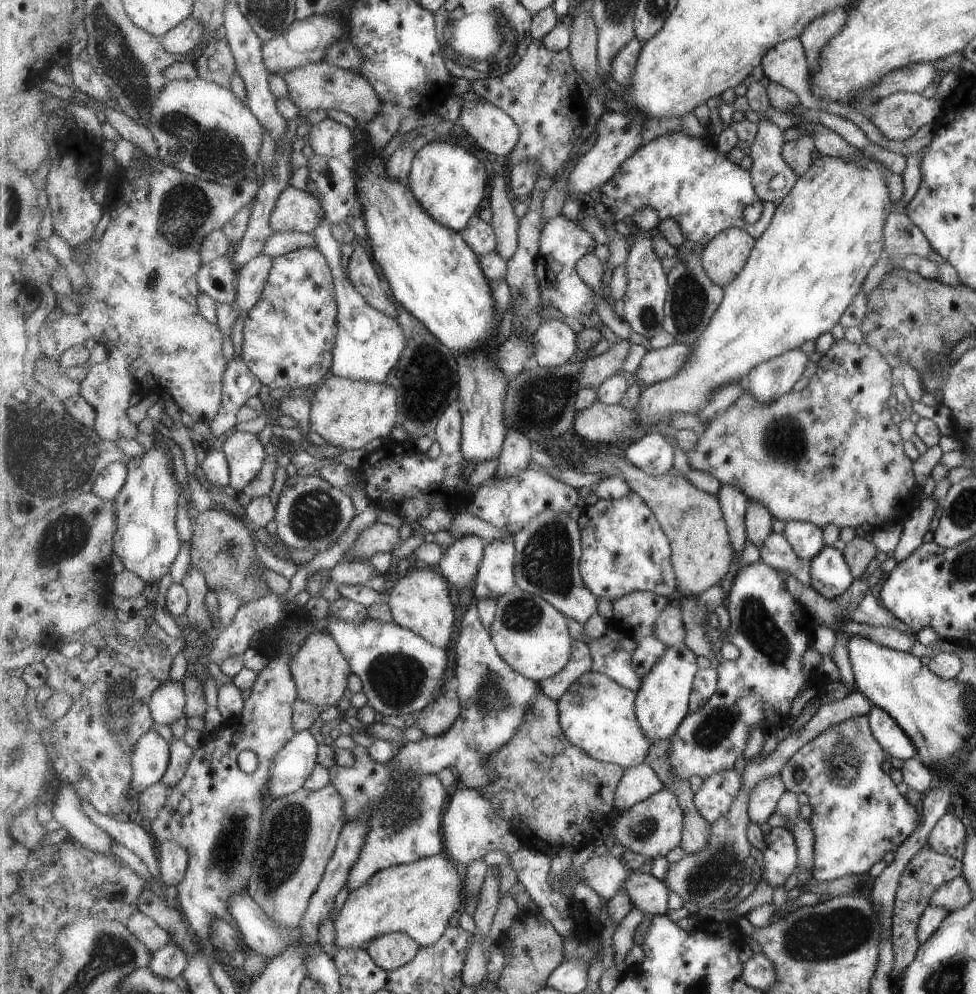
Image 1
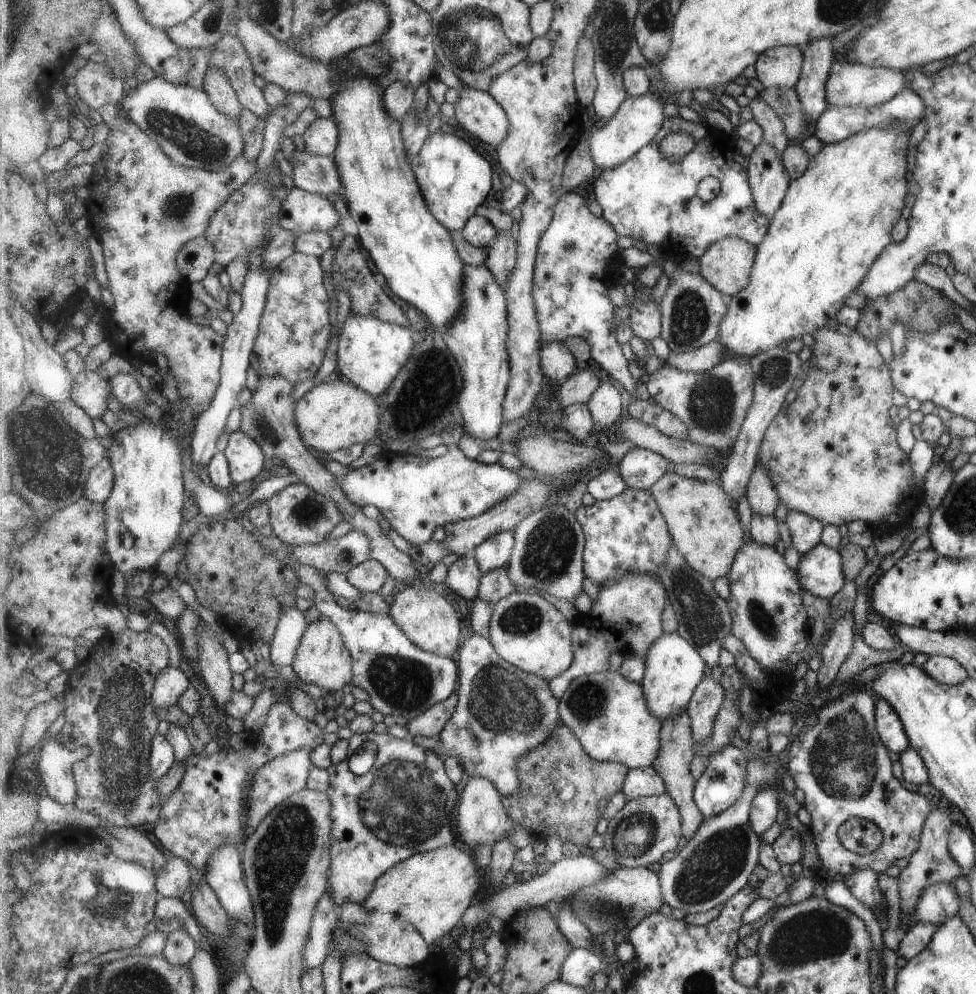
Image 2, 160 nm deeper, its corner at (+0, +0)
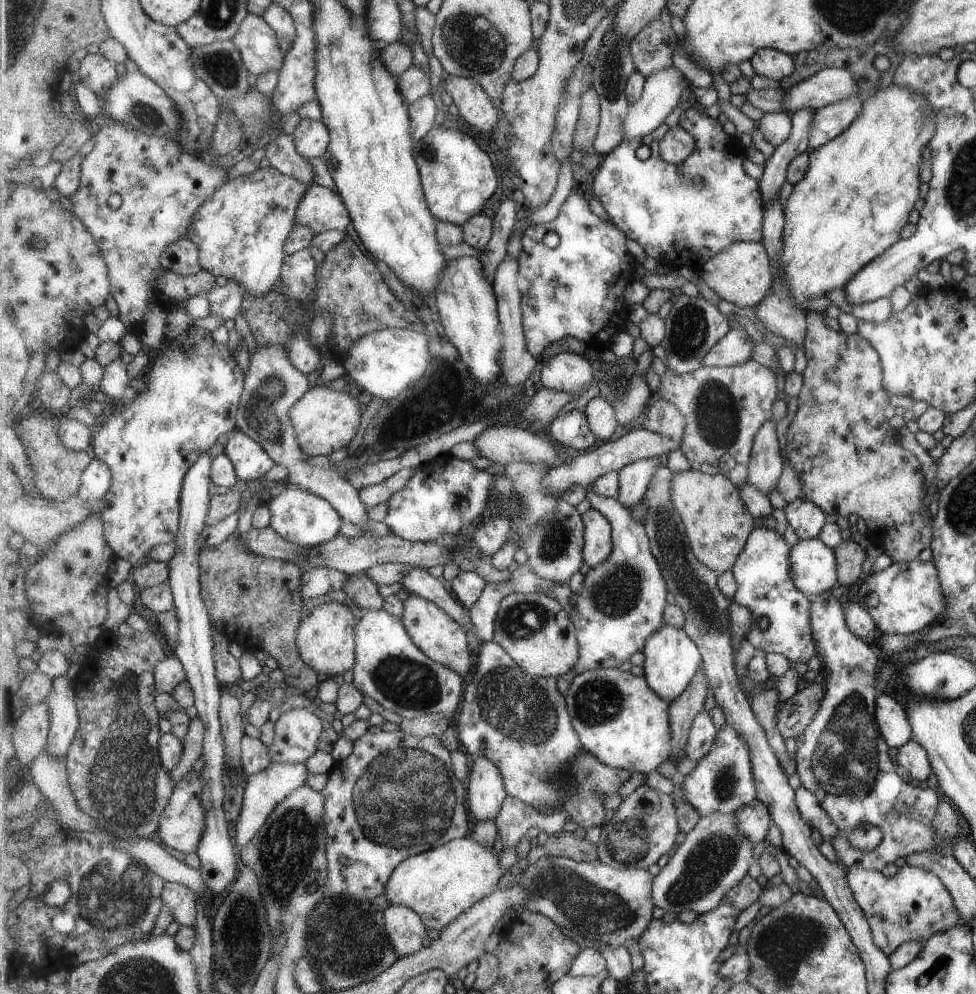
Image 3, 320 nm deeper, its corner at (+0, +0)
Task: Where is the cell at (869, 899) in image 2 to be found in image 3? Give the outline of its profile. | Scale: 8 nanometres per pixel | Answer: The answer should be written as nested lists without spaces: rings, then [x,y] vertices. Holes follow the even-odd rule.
[[[905,863],[891,877],[883,876],[881,871],[849,868],[846,881],[867,919],[873,944],[887,956],[907,941],[915,941],[922,946],[929,937],[947,930],[959,920],[947,887],[937,875],[921,867]]]

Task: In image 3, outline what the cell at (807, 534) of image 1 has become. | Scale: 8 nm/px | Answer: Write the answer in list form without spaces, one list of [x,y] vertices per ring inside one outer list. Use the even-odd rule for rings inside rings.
[[[799,498],[785,506],[787,522],[801,539],[817,537],[820,528],[828,521],[824,512],[811,501]]]

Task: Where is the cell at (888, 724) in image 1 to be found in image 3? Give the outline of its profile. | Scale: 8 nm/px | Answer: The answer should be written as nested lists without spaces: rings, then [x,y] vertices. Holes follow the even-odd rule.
[[[877,695],[875,717],[880,735],[890,747],[897,748],[911,739],[910,722],[905,718],[903,708],[891,696]]]

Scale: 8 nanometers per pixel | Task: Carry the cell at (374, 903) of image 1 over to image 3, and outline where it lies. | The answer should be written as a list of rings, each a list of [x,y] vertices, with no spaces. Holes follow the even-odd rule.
[[[469,834],[449,841],[445,846],[438,846],[436,849],[422,851],[421,854],[406,858],[389,879],[385,897],[391,905],[401,904],[415,910],[428,929],[442,931],[450,922],[498,889],[497,884],[504,875],[499,858],[500,855],[495,854],[493,847],[485,846]]]

